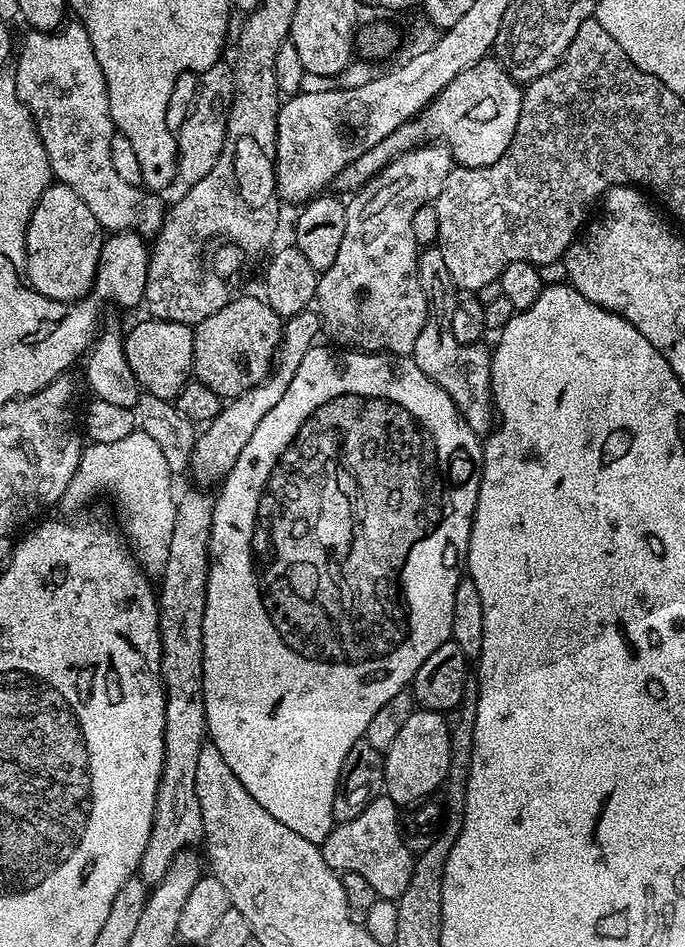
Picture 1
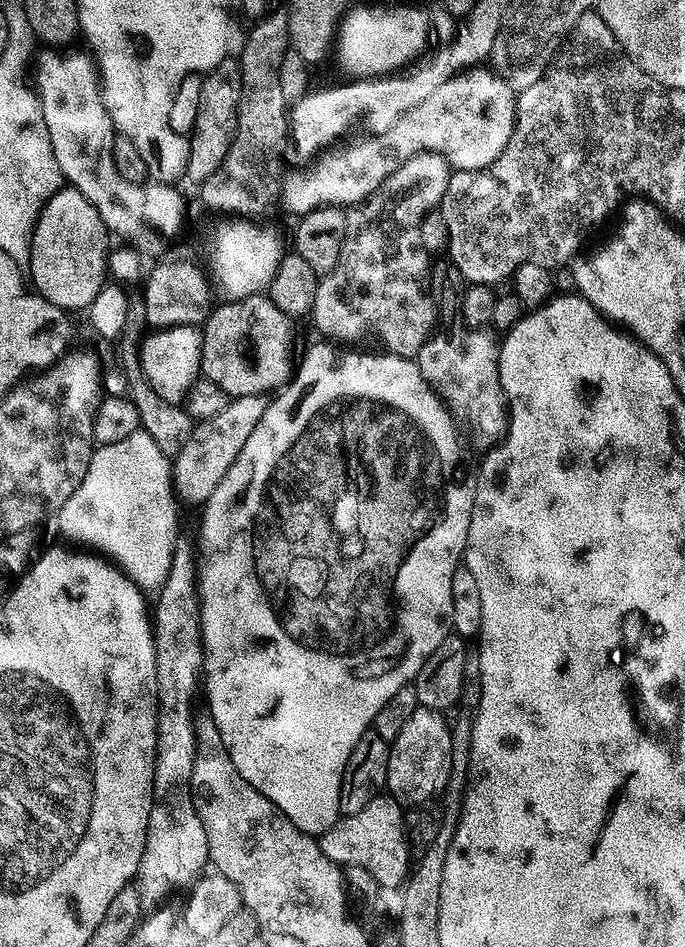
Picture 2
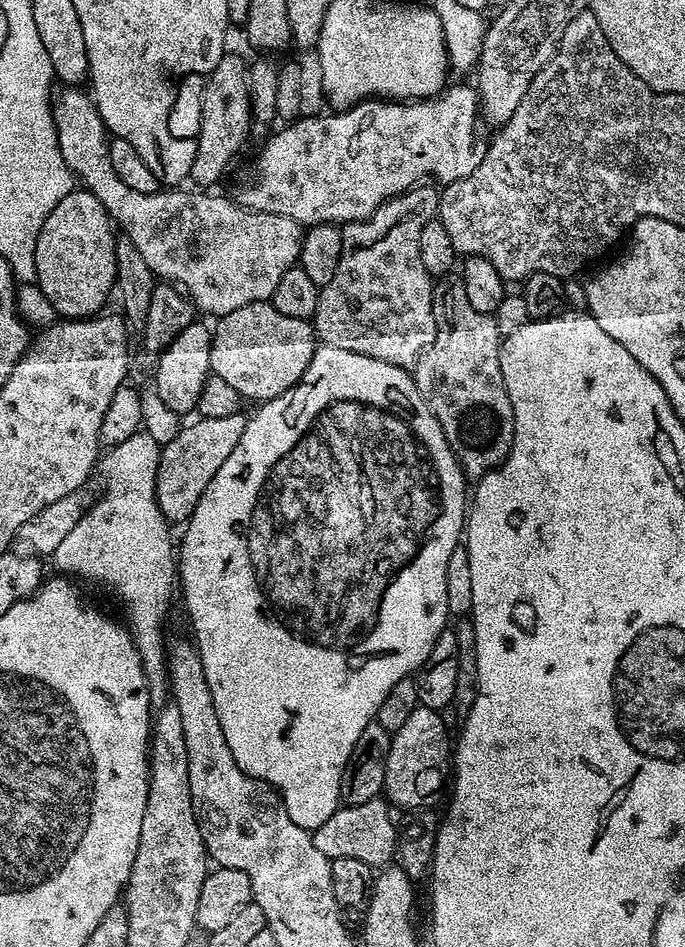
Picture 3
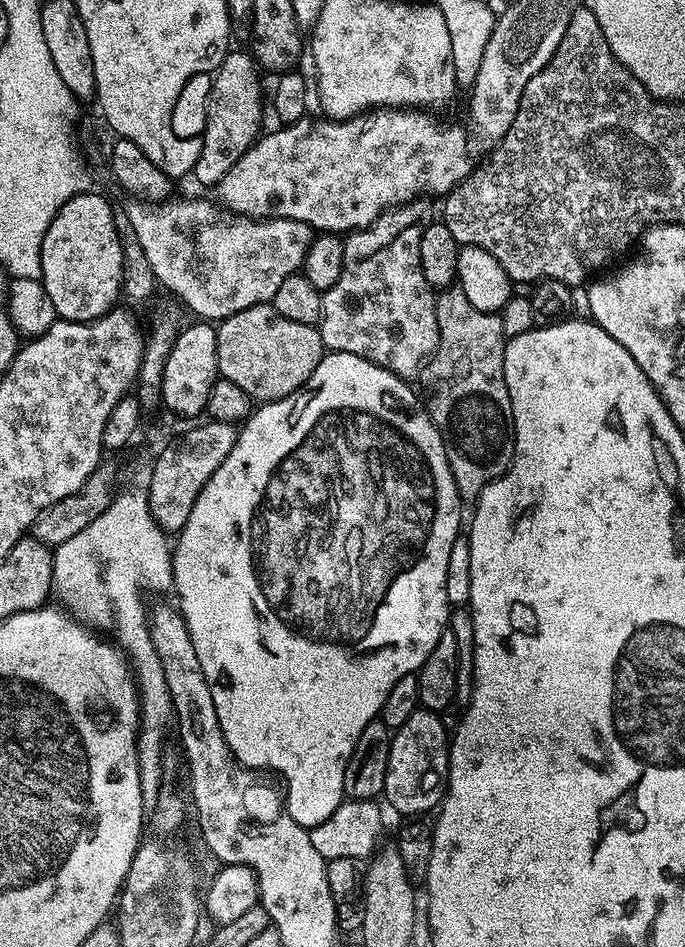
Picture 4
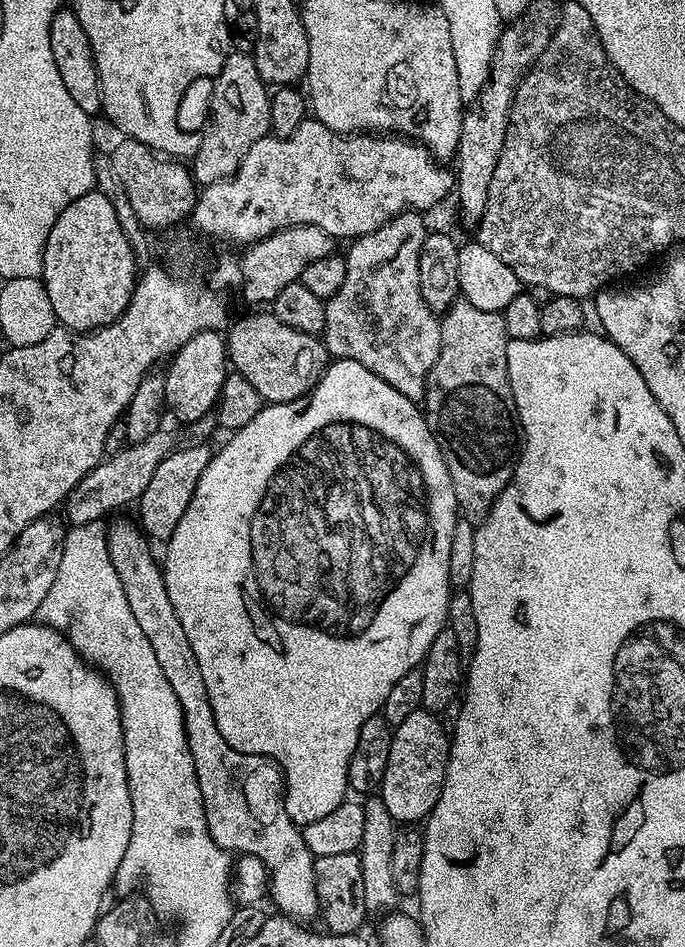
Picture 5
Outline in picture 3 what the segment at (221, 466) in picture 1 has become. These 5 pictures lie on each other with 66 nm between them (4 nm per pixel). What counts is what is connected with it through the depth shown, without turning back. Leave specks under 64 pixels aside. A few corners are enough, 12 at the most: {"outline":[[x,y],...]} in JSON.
{"outline":[[196,418],[160,449],[156,501],[187,525],[248,425]]}

